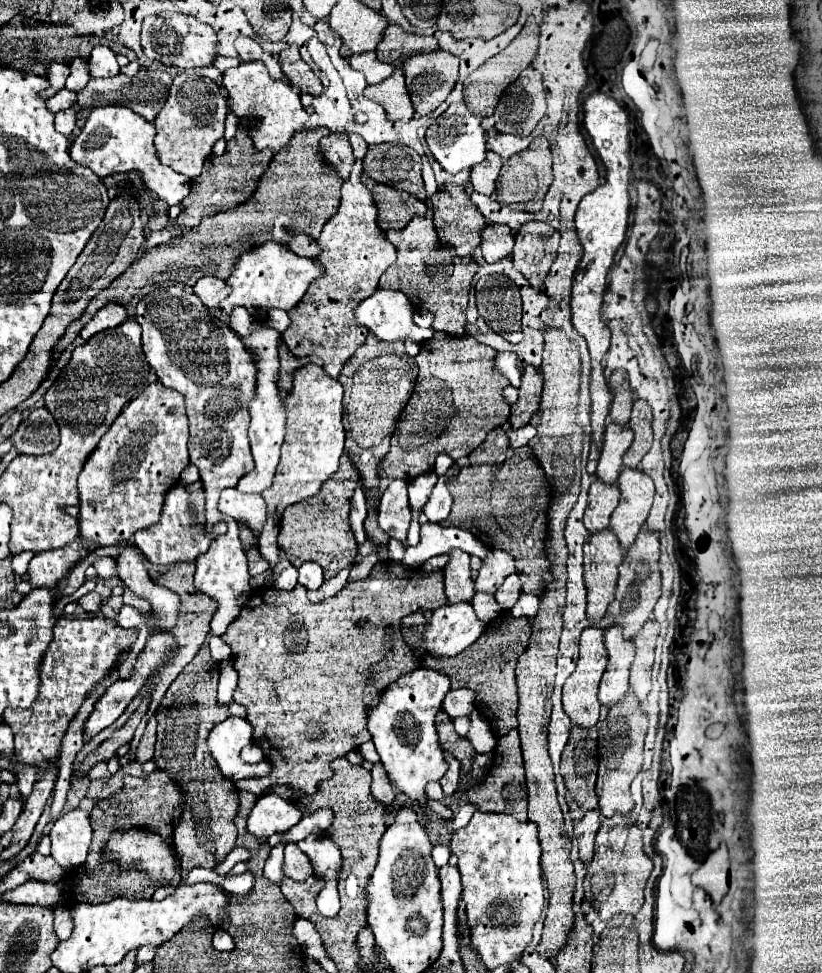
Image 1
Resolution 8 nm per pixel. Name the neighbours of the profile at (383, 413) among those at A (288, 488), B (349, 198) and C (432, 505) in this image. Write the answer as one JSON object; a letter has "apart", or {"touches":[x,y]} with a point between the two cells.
{"A":{"touches":[342,414]},"B":{"touches":[351,356]},"C":"apart"}

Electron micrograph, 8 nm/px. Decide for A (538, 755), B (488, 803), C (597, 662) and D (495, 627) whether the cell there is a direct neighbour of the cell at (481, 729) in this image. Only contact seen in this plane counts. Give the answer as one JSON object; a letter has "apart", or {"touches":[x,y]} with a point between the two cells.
{"A":"apart","B":{"touches":[494,746]},"C":"apart","D":{"touches":[487,722]}}

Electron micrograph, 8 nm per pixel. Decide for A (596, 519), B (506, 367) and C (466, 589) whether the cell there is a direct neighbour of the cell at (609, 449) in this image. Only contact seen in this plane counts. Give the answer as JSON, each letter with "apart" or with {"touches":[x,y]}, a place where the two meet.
{"A":{"touches":[604,482]},"B":"apart","C":"apart"}

